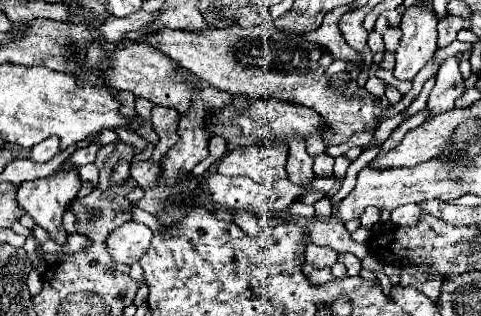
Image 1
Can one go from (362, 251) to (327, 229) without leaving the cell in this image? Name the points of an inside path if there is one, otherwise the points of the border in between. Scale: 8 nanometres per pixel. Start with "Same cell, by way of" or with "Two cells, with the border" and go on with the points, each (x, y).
Same cell, by way of (341, 246)

